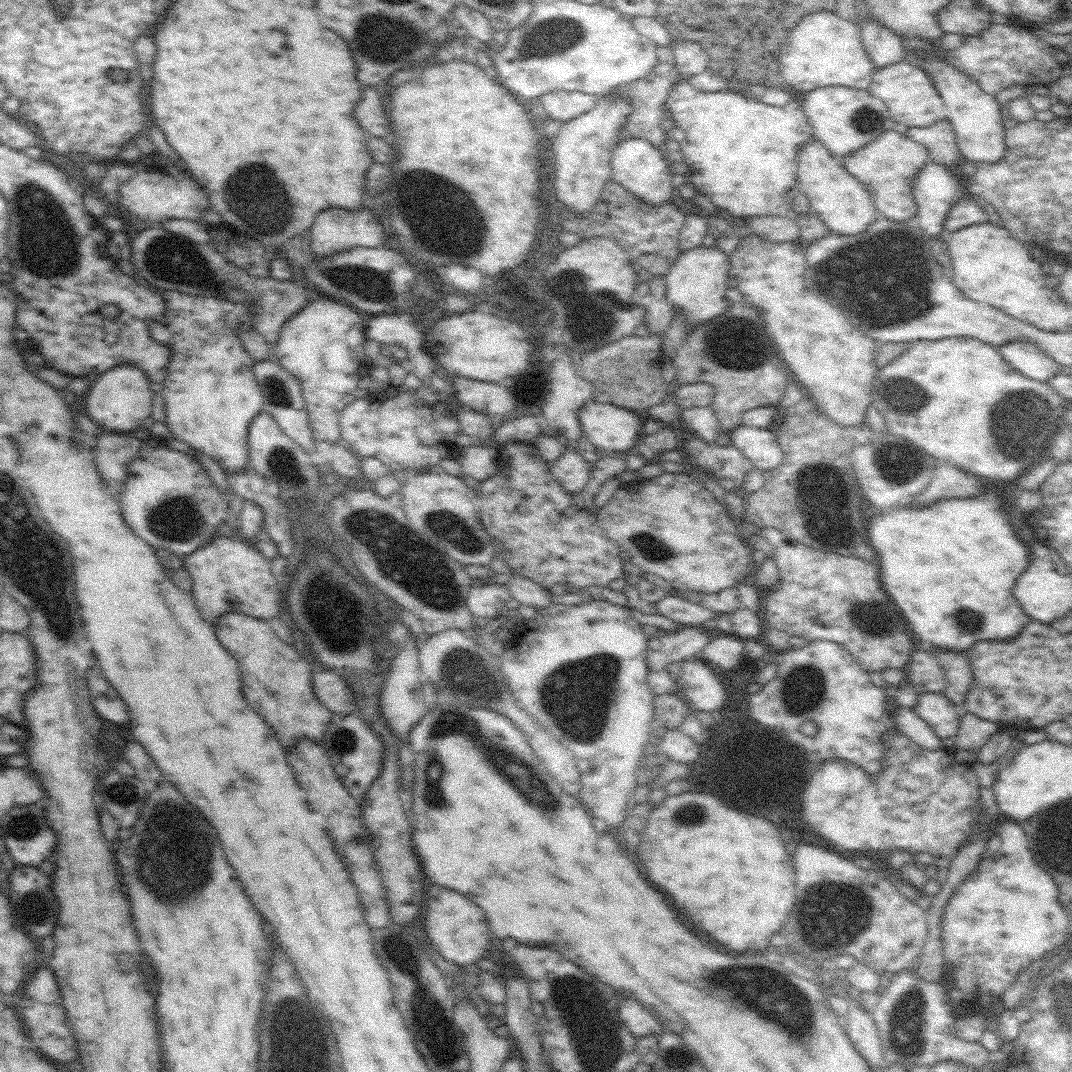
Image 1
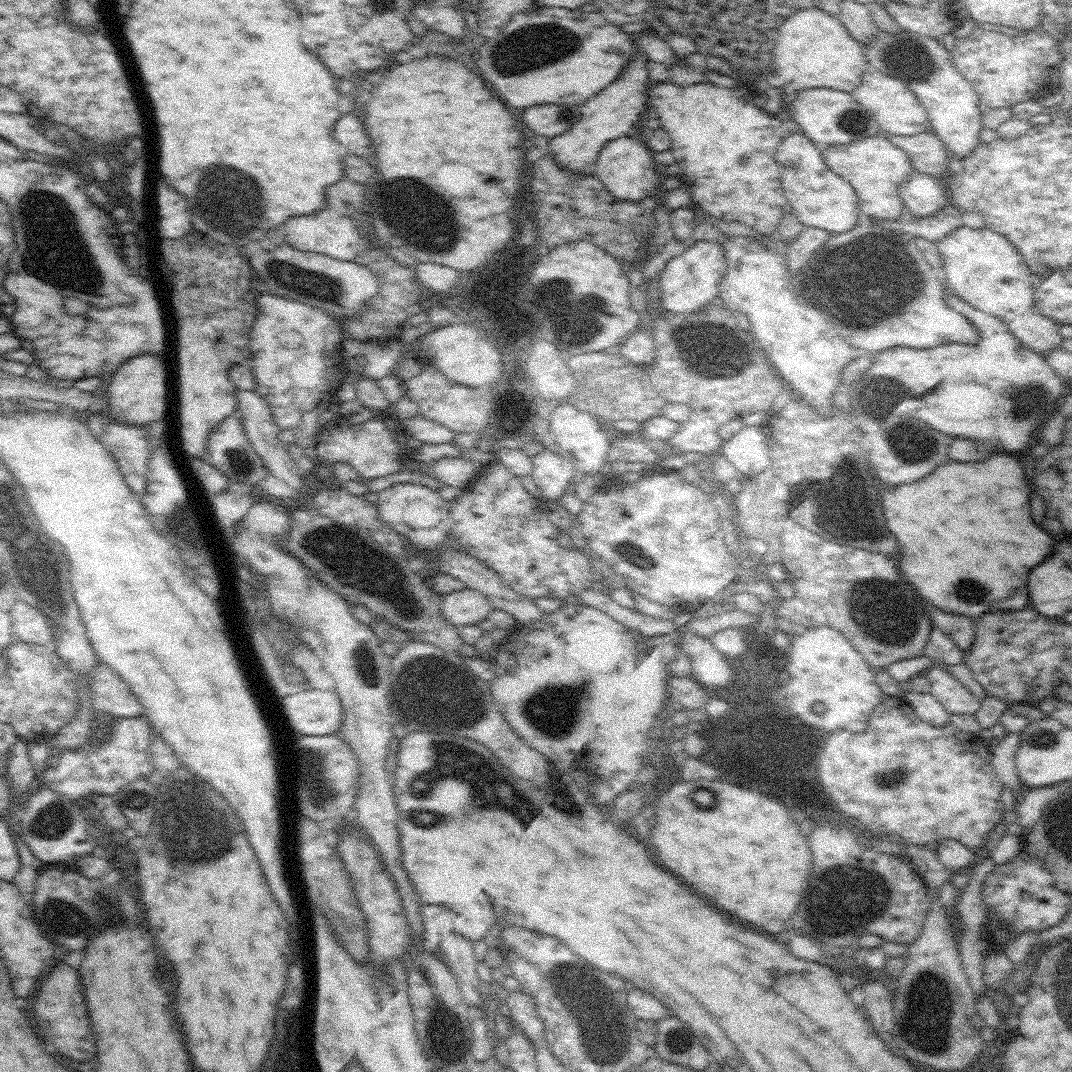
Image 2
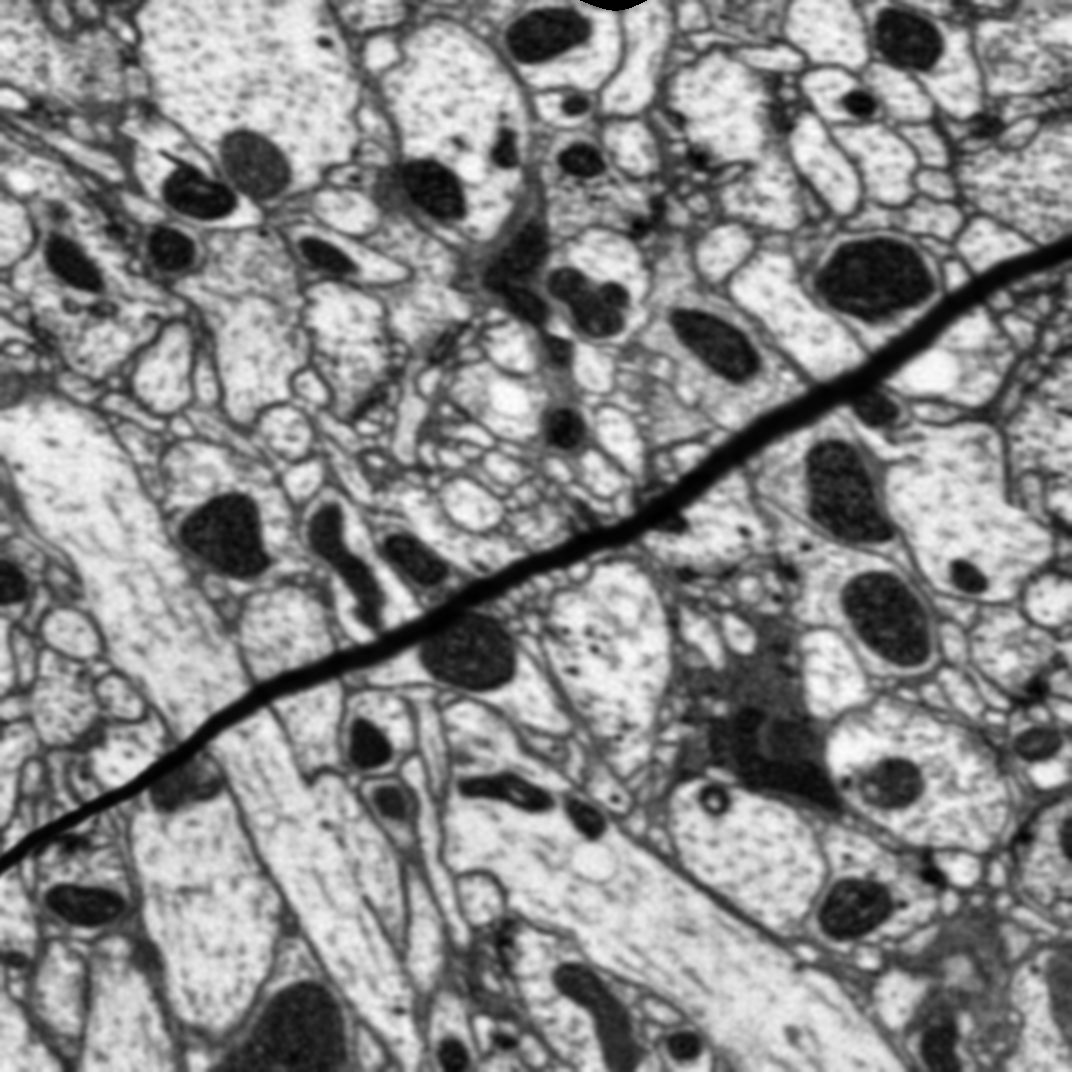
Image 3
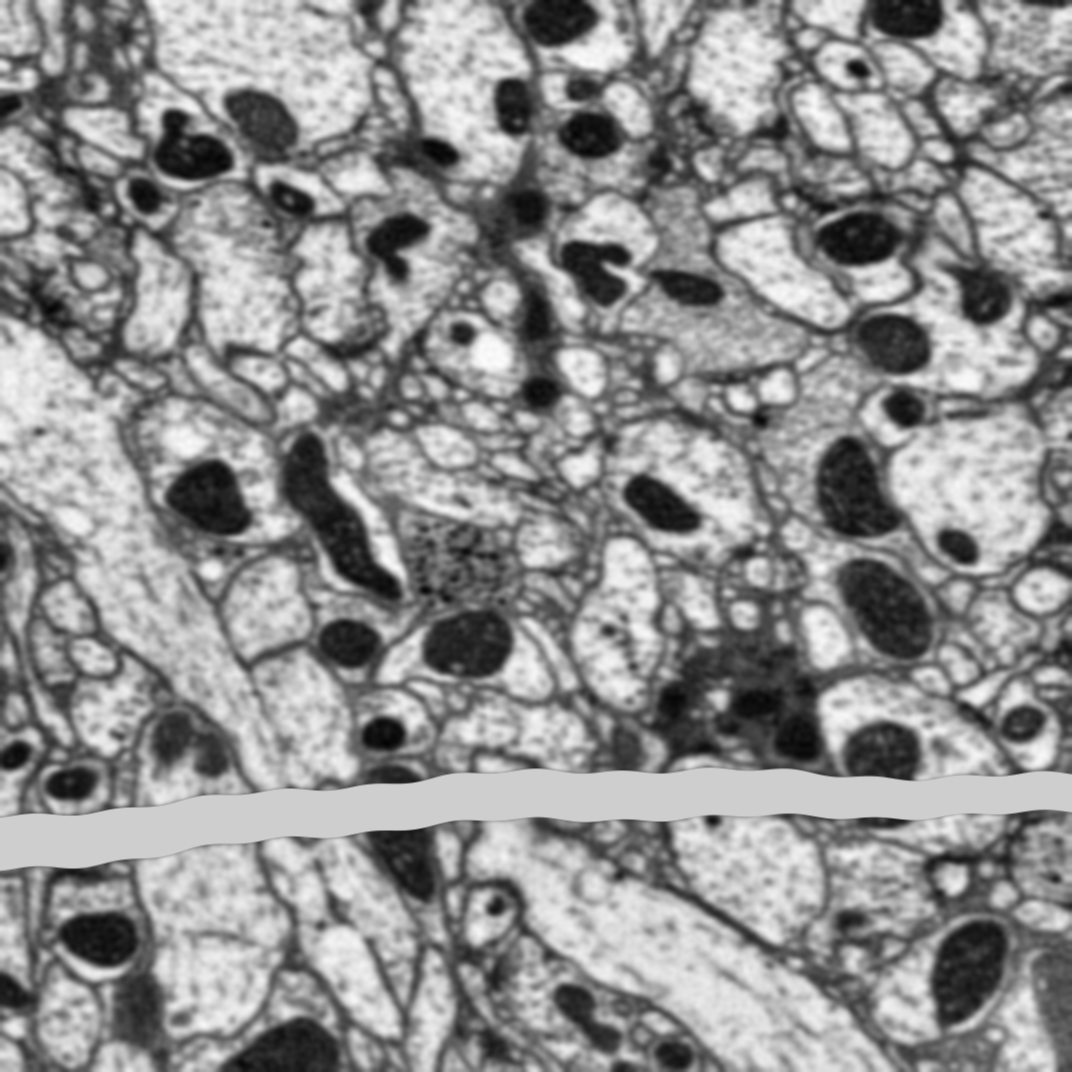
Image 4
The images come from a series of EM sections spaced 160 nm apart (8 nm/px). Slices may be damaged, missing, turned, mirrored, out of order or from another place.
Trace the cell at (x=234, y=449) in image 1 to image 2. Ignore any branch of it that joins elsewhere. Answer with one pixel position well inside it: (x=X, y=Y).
(x=191, y=348)

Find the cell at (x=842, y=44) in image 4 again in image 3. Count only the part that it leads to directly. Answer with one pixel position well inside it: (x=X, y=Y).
(x=839, y=97)

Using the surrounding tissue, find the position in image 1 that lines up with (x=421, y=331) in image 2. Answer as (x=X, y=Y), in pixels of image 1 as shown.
(x=447, y=315)

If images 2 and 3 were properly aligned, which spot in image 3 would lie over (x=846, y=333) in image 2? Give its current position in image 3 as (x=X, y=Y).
(x=867, y=347)

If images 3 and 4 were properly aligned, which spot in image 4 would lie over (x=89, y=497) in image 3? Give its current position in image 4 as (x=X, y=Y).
(x=68, y=468)

